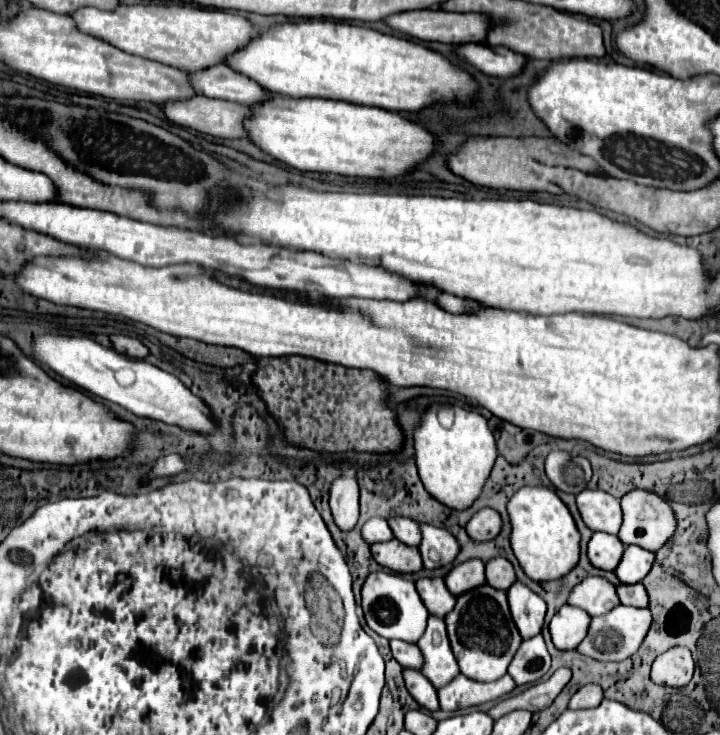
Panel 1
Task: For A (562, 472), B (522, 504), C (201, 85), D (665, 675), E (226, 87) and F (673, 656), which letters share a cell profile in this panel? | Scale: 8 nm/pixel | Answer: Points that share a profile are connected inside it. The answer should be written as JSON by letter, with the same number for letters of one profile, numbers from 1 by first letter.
{"A":1,"B":2,"C":3,"D":4,"E":3,"F":4}

